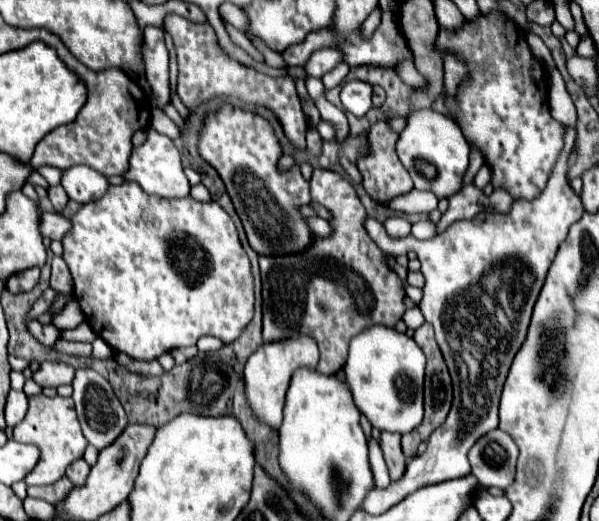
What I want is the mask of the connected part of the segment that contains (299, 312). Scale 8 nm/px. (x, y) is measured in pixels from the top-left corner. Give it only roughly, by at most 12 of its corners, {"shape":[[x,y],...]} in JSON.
{"shape":[[336,171],[332,237],[260,257],[264,343],[310,335],[338,373],[354,335],[402,319],[404,283]]}

